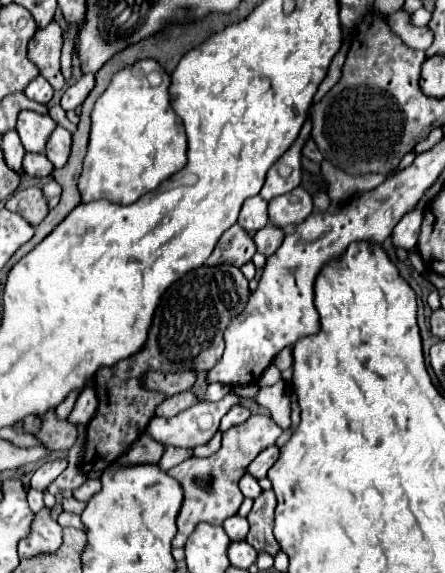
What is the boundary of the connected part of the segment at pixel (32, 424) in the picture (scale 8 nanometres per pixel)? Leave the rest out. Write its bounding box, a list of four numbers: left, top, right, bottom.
[22,416,42,434]

